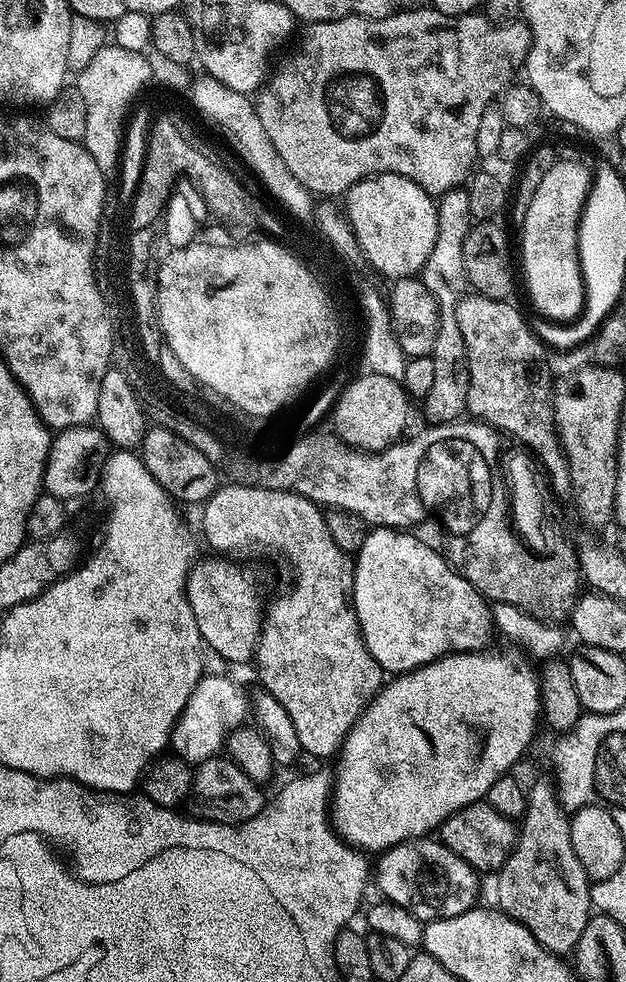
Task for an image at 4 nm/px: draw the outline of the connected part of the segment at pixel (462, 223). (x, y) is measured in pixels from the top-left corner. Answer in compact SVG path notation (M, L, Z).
M467 187L452 188L445 192L438 200L438 211L440 213L440 233L436 239L434 250L430 252L430 258L426 258L422 279L426 290L434 294L436 303L440 306L440 321L438 322L438 334L434 338L434 346L438 346L438 354L444 354L446 348L460 346L462 339L462 326L458 324L458 308L461 300L466 296L466 285L468 275L466 274L466 258L464 247L466 246L466 234L471 230L474 219L470 212L470 201L468 199Z

